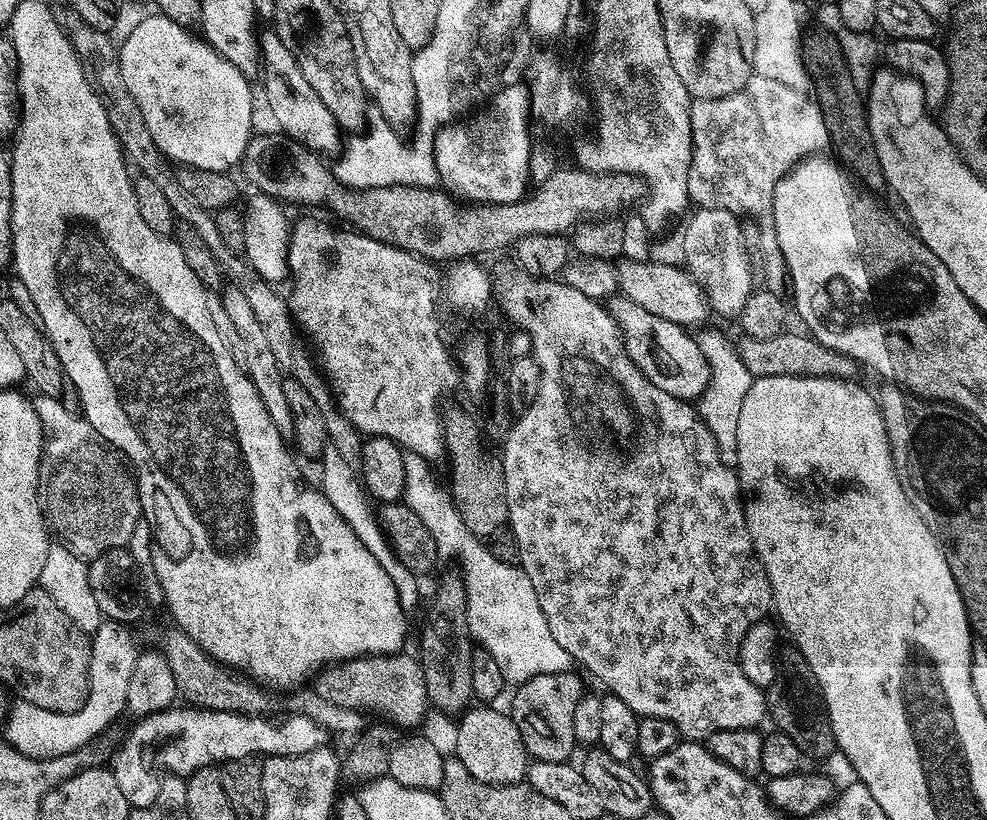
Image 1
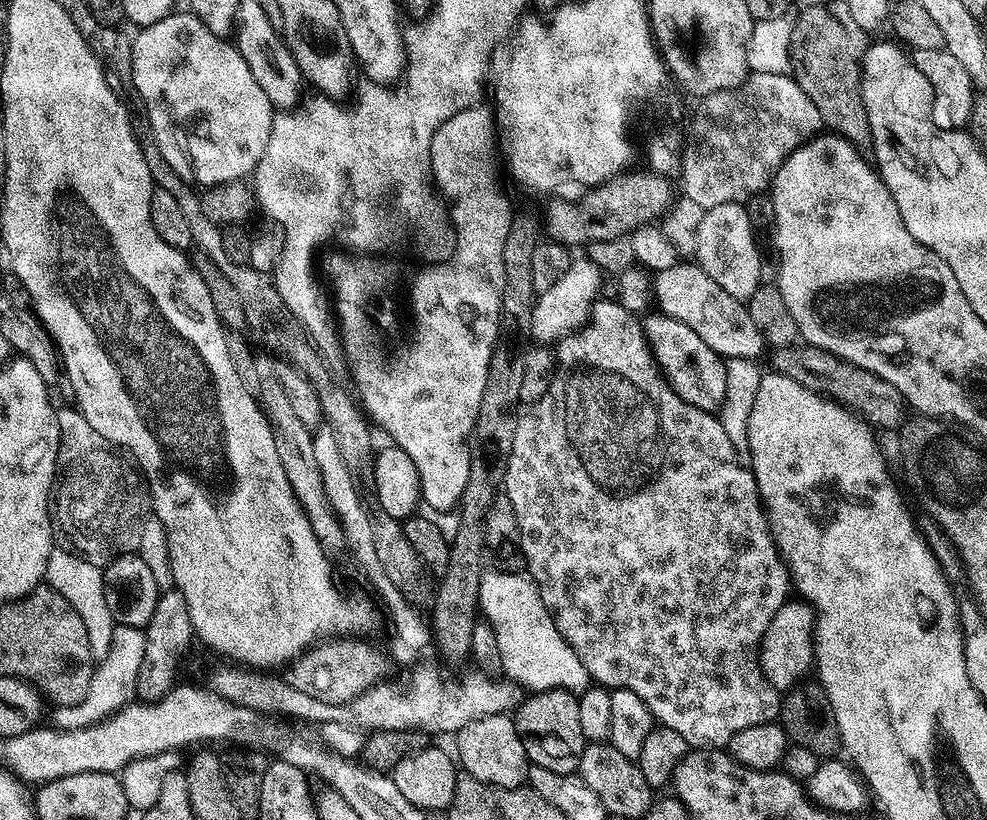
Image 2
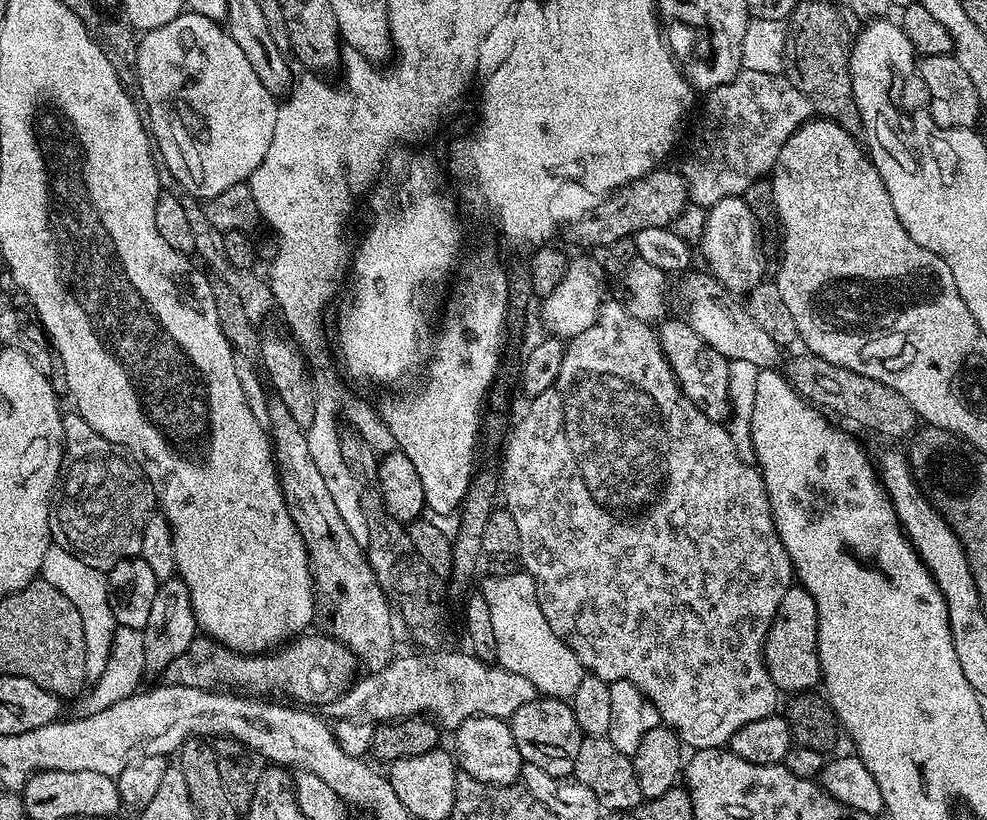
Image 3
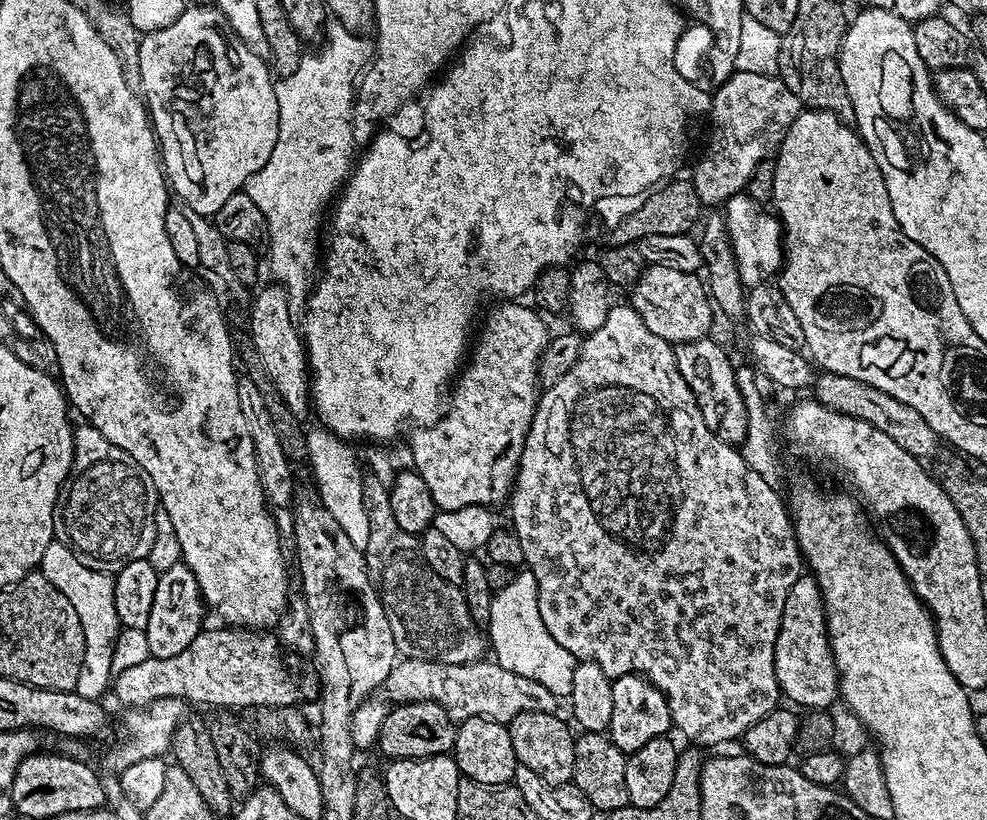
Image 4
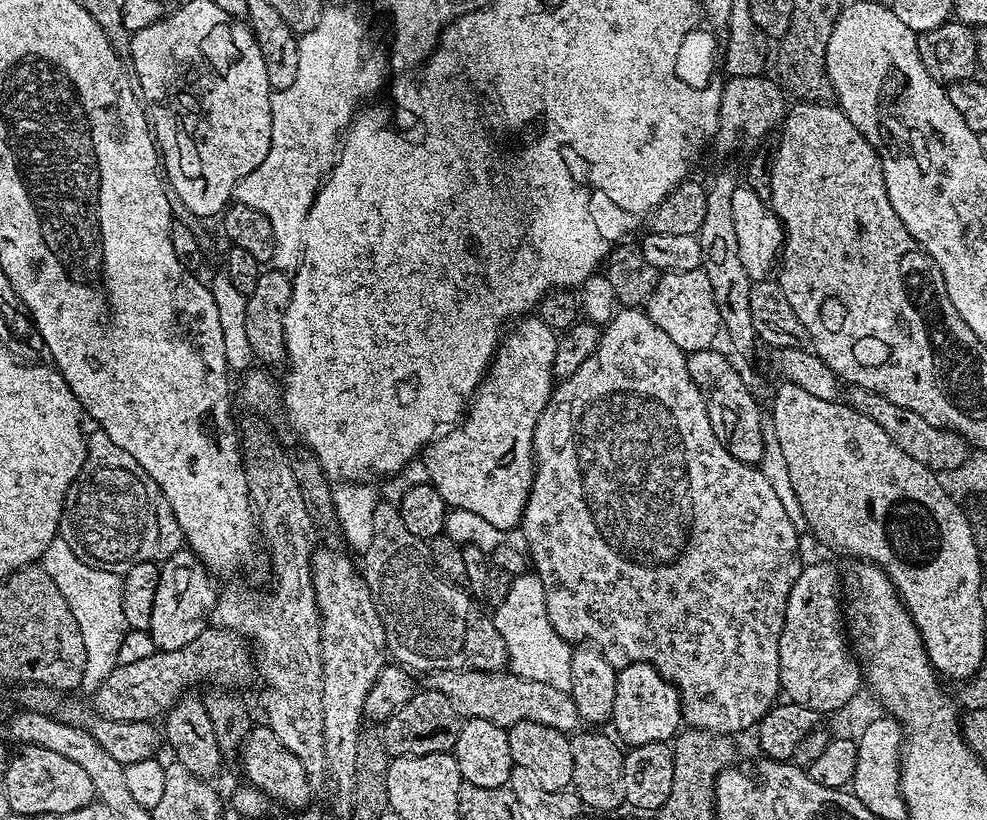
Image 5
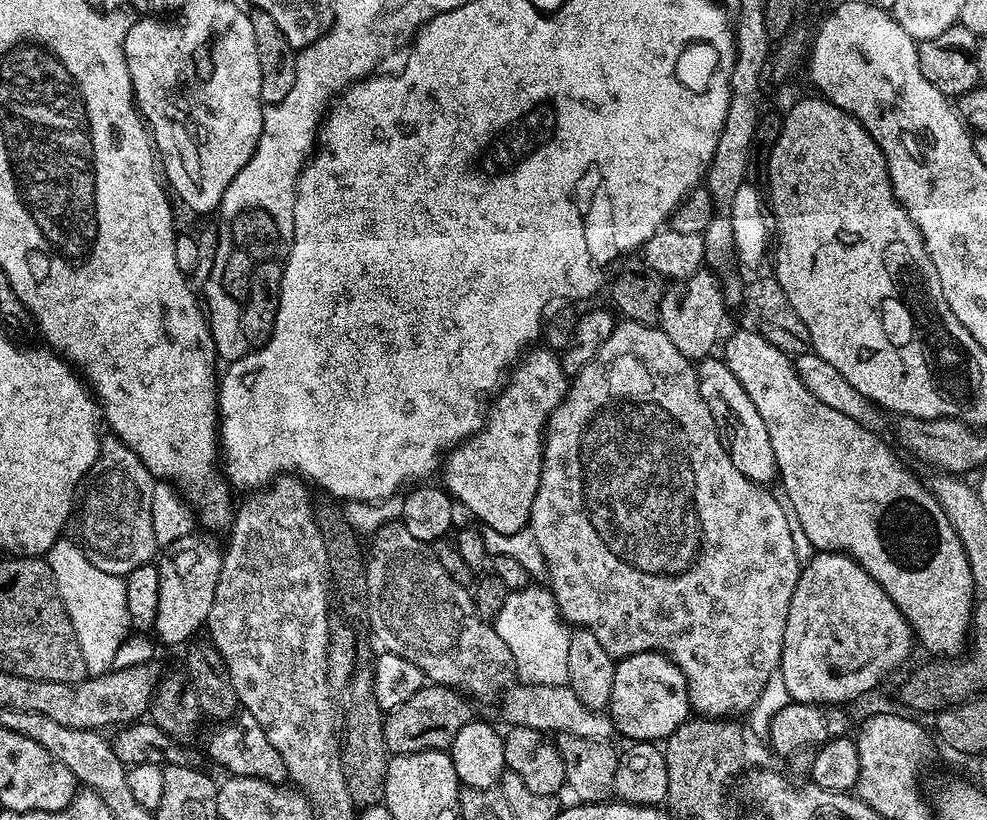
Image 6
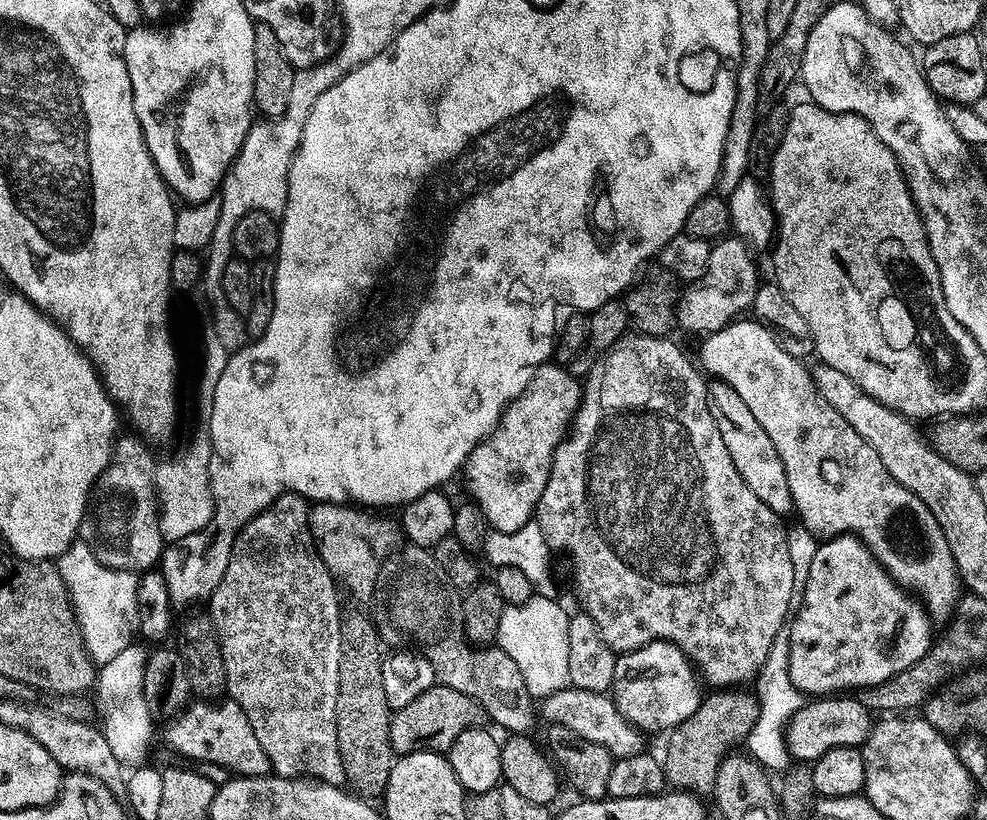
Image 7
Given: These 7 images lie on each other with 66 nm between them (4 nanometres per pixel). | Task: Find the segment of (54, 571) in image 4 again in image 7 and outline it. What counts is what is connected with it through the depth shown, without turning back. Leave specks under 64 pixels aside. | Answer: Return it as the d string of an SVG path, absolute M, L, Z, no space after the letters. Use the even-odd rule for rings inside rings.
M74 542L58 558L62 582L66 582L68 597L76 611L76 621L93 664L110 662L121 650L126 650L138 636L137 573L118 570L98 562L91 543Z

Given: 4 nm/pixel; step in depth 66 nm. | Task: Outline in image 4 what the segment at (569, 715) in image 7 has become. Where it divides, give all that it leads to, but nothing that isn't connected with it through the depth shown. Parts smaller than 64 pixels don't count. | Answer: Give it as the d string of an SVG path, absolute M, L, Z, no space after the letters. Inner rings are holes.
M400 658L384 680L382 692L393 705L438 702L457 722L477 716L497 720L500 724L509 724L511 720L518 718L518 714L555 713L558 704L558 697L550 690L546 690L546 686L532 681L531 678L522 678L522 674L510 674L510 670L502 670L500 664L488 658L475 660L469 664Z

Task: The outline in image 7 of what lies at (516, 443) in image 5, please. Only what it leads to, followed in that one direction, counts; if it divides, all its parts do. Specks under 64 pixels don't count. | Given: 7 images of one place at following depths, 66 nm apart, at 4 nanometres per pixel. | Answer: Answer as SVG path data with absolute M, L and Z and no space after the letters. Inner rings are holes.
M555 362L542 365L532 375L528 388L504 409L495 430L468 456L462 469L462 477L468 483L468 492L472 495L469 497L480 507L495 531L513 532L533 519L542 498L542 490L546 490L546 482L550 478L556 448L569 431L572 417L580 405L581 395L581 381L572 376L567 367Z

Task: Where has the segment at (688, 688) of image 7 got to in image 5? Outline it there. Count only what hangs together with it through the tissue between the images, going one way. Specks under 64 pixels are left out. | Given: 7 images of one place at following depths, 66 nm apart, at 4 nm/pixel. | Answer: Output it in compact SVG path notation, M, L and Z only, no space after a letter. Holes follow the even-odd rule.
M631 664L619 669L614 686L614 710L611 731L621 745L628 748L650 742L668 742L681 731L680 695L670 681L662 678L653 664Z

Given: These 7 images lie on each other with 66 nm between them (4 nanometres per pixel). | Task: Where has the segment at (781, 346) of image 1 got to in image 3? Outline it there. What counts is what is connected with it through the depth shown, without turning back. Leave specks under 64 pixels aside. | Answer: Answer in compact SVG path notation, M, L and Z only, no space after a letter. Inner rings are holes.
M803 355L796 356L789 362L786 375L792 387L809 403L830 414L837 412L838 415L845 416L880 436L889 436L892 440L903 441L917 431L916 411L906 402L906 398L902 398L902 394L898 394L898 390L874 378L866 378L866 374L858 374L834 362L826 362L826 358L821 356Z

